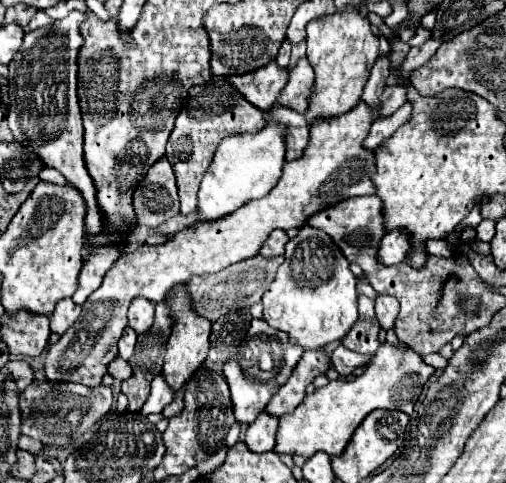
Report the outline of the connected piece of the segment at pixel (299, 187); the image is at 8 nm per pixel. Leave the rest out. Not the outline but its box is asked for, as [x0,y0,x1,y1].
[43,102,377,388]

